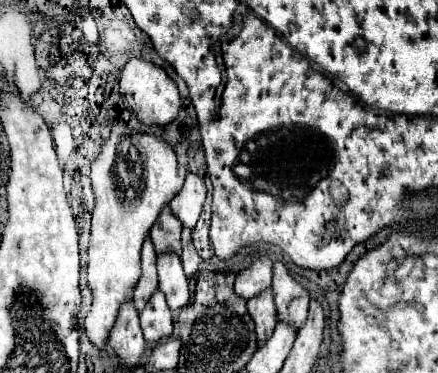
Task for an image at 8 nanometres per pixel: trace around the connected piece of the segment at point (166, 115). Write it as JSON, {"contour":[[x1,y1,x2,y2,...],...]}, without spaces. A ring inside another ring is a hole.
{"contour":[[131,58,121,70,119,86,121,86,121,94,125,98,125,104,129,106,131,112,137,114,137,118,145,126,153,126,153,124,165,126,177,118,177,112,181,106,179,90,177,90,177,84,169,78,169,74,161,66,155,66,153,62,145,62,139,58]]}

